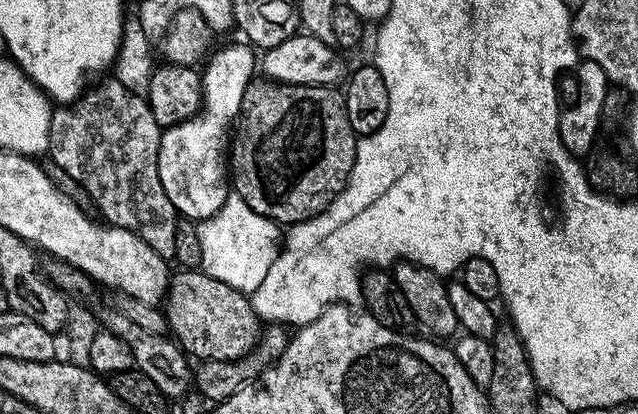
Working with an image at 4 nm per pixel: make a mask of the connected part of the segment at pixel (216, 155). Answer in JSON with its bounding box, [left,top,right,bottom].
[158,45,258,220]

